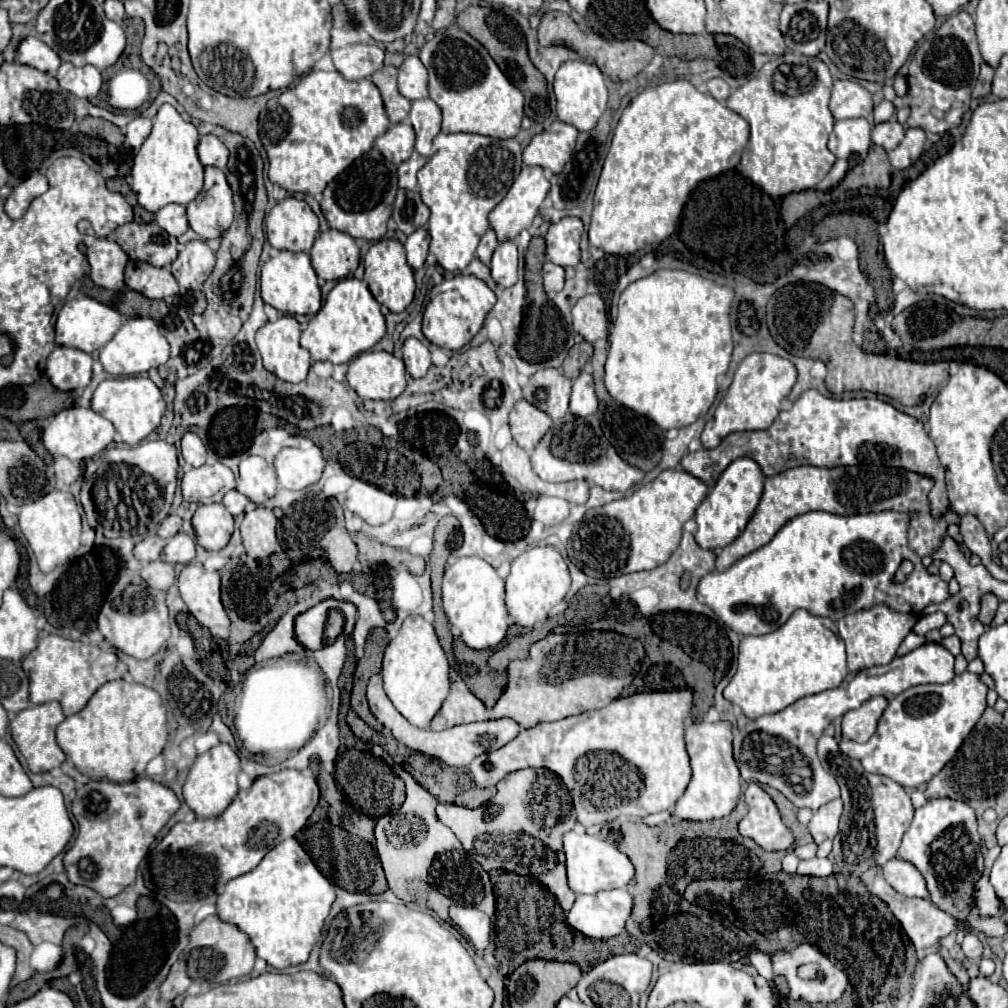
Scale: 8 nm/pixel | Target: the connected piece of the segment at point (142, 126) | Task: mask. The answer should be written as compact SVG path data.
M135 116L129 124L127 124L127 130L125 130L125 142L124 146L137 150L145 138L151 134L151 128L153 128L153 122L145 116Z

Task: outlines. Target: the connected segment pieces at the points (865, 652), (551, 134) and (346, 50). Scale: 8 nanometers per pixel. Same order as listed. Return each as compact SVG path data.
M873 606L867 610L859 610L855 614L849 614L839 620L839 636L845 640L847 646L847 664L851 672L879 666L879 664L889 664L897 656L897 648L903 642L903 638L911 632L915 626L917 616L915 614L901 614L893 612L889 606Z
M553 122L549 130L535 134L529 146L523 150L523 162L529 166L541 166L559 174L571 160L579 130L567 122Z
M347 44L331 50L335 68L347 80L369 78L383 68L383 48L375 44Z

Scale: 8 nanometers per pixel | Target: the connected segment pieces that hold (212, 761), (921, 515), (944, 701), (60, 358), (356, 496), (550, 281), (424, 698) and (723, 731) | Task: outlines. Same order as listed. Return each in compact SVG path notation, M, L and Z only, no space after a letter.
M217 744L215 748L207 750L205 754L199 754L195 764L189 770L187 782L183 786L183 796L189 808L199 816L199 818L213 818L219 816L233 800L239 790L237 786L237 776L241 772L241 760L239 754L229 746L229 744Z
M797 466L789 468L781 474L769 476L765 480L765 490L761 502L751 516L743 534L727 544L717 556L717 570L729 568L739 558L751 554L753 550L765 546L777 530L791 518L811 512L811 510L825 510L831 514L867 514L867 512L883 512L883 510L897 510L897 512L911 512L915 518L909 524L909 546L919 556L933 556L939 550L943 538L947 538L947 528L951 524L959 524L961 516L953 510L947 510L941 518L935 518L929 508L929 492L933 488L933 478L925 474L909 472L903 468L883 468L879 472L871 472L859 466L839 466L839 468L817 468L817 466Z
M967 670L943 686L913 686L889 702L877 732L865 744L843 738L839 742L841 752L857 758L871 774L887 776L905 788L917 788L929 782L955 756L987 708L985 696L987 684L981 682L979 674Z
M57 346L47 360L45 374L49 376L55 388L77 390L77 388L89 386L91 374L93 374L91 364L93 364L91 354L77 348Z
M363 480L353 482L345 500L345 506L371 526L385 524L393 516L395 504L397 504L395 494L389 494Z
M545 262L543 266L543 286L545 286L545 292L549 296L557 294L559 290L563 290L563 282L565 282L565 270L553 262Z
M423 616L405 618L399 634L389 642L381 676L385 682L385 692L395 708L417 728L429 728L431 718L443 706L451 680L449 680L449 662L437 640L435 628Z
M727 720L721 722L701 722L687 726L687 752L691 758L691 768L693 776L691 782L683 794L683 798L677 802L673 816L681 820L715 820L715 818L725 818L731 814L731 810L737 806L739 796L741 796L741 778L739 778L739 768L733 760L733 732L731 724Z

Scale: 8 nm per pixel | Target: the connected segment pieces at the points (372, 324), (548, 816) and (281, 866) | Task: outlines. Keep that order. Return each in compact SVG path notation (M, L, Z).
M347 278L333 286L333 290L327 294L321 310L309 320L307 328L301 332L301 346L311 352L313 360L327 360L331 364L343 364L343 362L349 362L351 358L355 358L357 354L373 348L383 336L385 336L385 316L381 314L381 304L373 298L373 294L369 292L365 282L361 282L357 278Z
M523 768L511 772L501 780L501 786L491 802L485 802L479 808L439 802L437 816L455 832L463 848L485 870L501 868L515 874L529 872L555 894L563 912L571 910L575 892L567 884L563 834L575 826L577 818L571 794L555 772L547 768Z
M287 838L273 850L269 850L255 870L227 882L225 892L217 900L217 914L221 920L235 924L245 934L249 934L257 950L257 956L263 958L269 966L281 970L293 964L307 962L311 950L321 940L325 918L329 916L335 898L334 882L317 870L317 866L313 864L313 860L309 858L309 854L305 852L305 848L297 838Z

